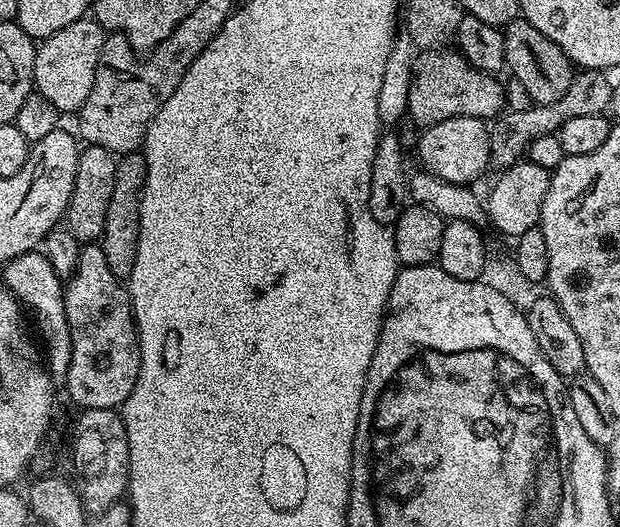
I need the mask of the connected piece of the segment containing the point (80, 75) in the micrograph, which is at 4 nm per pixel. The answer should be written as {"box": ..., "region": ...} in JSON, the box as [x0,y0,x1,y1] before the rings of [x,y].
{"box":[34,16,104,114],"region":[[[86,16],[69,23],[69,27],[61,27],[61,31],[53,31],[53,35],[42,38],[35,50],[34,92],[45,95],[45,99],[49,99],[49,103],[53,103],[53,107],[57,107],[60,114],[78,114],[85,99],[89,99],[89,91],[93,91],[93,75],[97,75],[97,59],[101,55],[104,36],[103,26],[90,16]]]}

